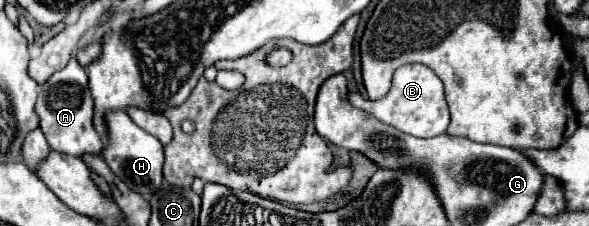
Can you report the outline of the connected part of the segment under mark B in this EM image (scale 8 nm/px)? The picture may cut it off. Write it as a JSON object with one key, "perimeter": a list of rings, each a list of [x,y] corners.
{"perimeter":[[[404,64],[400,66],[394,78],[392,78],[392,92],[382,96],[380,100],[368,100],[362,98],[358,92],[348,94],[348,100],[352,106],[366,110],[368,114],[374,114],[378,120],[392,124],[394,128],[418,136],[418,138],[432,138],[442,132],[446,132],[446,126],[450,122],[448,104],[444,98],[444,86],[442,80],[424,64]]]}

